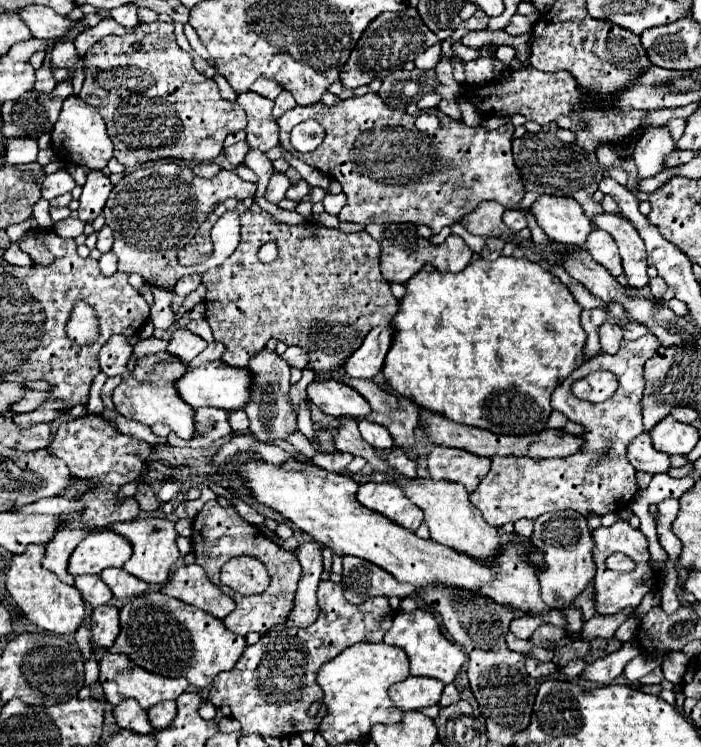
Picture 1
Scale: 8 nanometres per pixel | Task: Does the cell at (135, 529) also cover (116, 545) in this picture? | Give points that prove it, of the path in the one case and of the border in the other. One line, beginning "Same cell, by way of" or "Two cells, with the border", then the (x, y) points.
Two cells, with the border (90, 531), (114, 531), (128, 540), (132, 547), (132, 557), (122, 568)

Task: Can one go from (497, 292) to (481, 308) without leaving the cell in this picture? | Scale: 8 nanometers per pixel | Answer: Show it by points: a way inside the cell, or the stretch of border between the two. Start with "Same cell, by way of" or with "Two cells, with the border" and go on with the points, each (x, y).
Same cell, by way of (489, 300)

